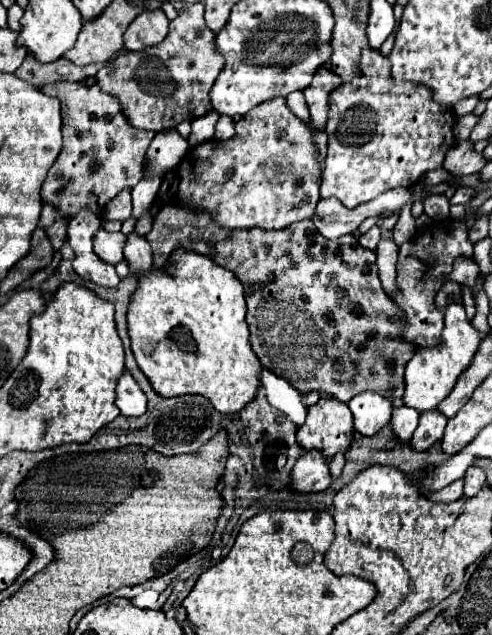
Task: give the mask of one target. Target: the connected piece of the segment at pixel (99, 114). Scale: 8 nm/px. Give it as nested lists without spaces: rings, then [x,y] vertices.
[[[53,82],[43,86],[43,94],[57,96],[61,100],[61,116],[63,116],[63,150],[55,164],[51,166],[47,180],[43,184],[43,200],[51,202],[63,216],[71,218],[79,208],[89,208],[95,214],[101,214],[103,206],[115,198],[123,188],[133,188],[143,178],[143,158],[149,142],[155,132],[133,128],[125,116],[121,114],[121,106],[117,98],[103,94],[97,84],[85,86],[83,82]]]

